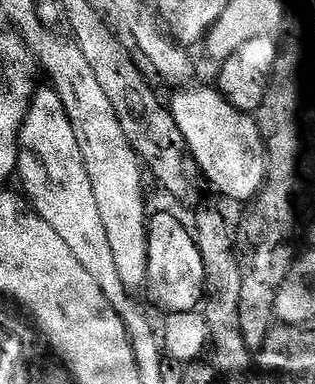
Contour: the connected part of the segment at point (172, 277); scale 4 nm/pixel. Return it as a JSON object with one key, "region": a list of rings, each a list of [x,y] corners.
{"region":[[[166,210],[151,213],[148,221],[148,282],[154,285],[159,304],[166,312],[197,307],[204,298],[204,260],[200,260],[200,248],[191,227]]]}

